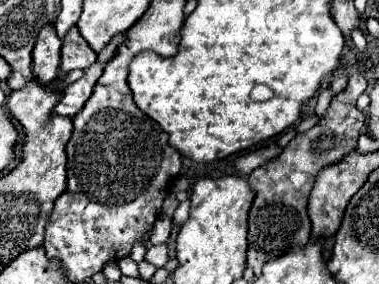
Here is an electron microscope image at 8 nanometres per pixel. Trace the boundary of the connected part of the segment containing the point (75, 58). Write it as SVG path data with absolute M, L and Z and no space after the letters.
M73 26L65 38L63 38L63 50L61 50L61 70L71 72L71 70L85 70L89 64L97 62L97 54L93 48L87 44L87 40L79 34L77 26Z

